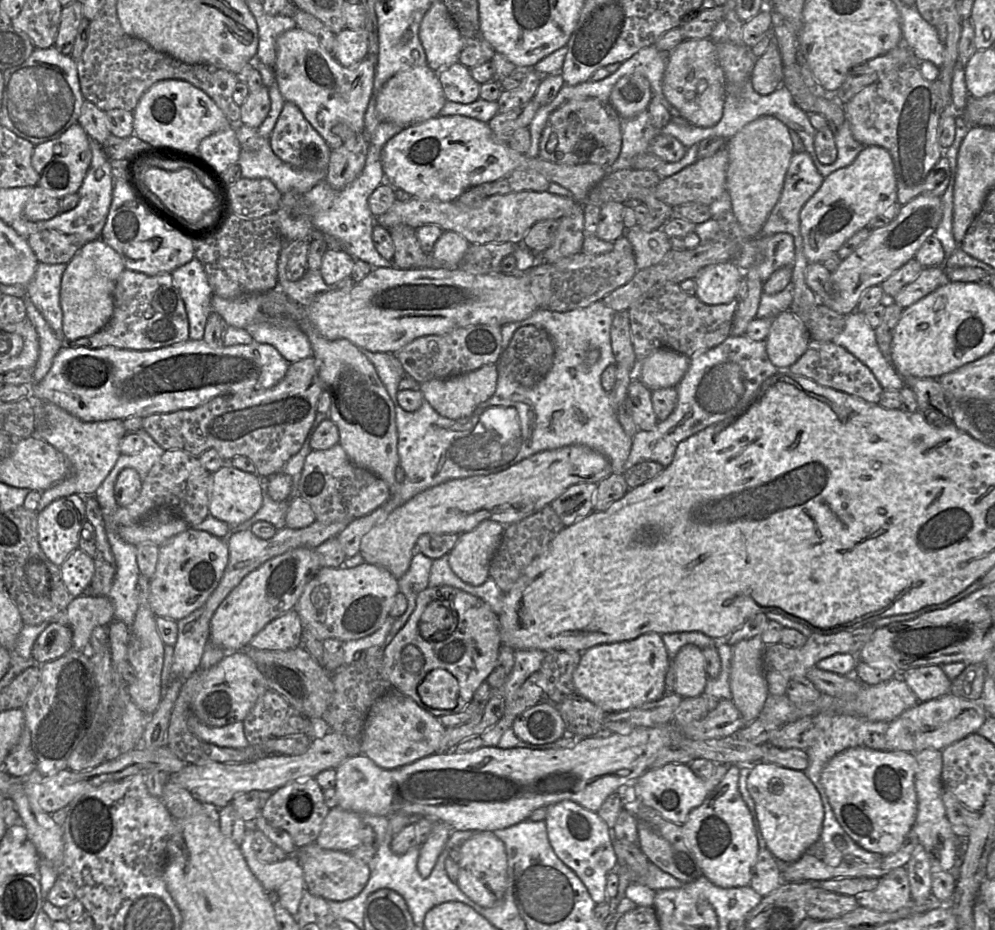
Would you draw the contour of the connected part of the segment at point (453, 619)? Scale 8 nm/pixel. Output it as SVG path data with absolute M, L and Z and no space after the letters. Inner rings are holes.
M436 600L427 605L419 620L419 633L429 642L447 639L457 626L457 614L448 600Z

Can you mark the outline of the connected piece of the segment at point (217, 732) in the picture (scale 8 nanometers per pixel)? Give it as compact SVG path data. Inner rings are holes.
M191 714L188 718L188 727L199 739L219 747L244 749L250 745L245 737L244 724L241 721L214 727L206 725Z

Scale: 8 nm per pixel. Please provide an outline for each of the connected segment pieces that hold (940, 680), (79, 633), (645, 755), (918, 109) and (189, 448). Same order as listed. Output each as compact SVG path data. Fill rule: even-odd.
M939 665L918 666L898 674L919 702L942 697L950 692L951 680Z
M81 595L73 597L66 608L72 632L72 649L91 648L90 637L97 626L107 627L114 620L114 606L108 596Z
M666 724L636 728L627 734L611 733L577 739L572 747L562 749L501 749L498 746L482 746L465 753L456 753L452 750L446 753L435 753L391 770L383 769L366 755L359 754L346 759L335 769L334 788L338 805L360 815L388 817L396 812L405 812L446 823L456 831L493 832L528 820L535 809L563 800L571 800L587 810L597 812L609 794L651 769L659 752L670 748L671 745L671 724Z
M920 66L888 73L842 104L855 140L865 146L877 145L888 150L895 169L897 202L901 205L923 193L931 168L944 155L939 144L939 123L945 110L939 80L924 78Z
M310 356L289 363L283 379L269 389L252 395L220 396L196 408L153 414L143 418L142 429L165 451L184 450L199 457L203 452L215 449L226 463L237 456L248 457L256 466L256 474L265 480L279 473L287 461L301 449L315 420L317 403L322 391L323 383L319 378L316 361Z

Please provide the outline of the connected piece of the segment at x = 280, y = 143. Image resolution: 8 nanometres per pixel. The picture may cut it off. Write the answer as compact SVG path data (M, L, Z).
M286 102L269 137L273 153L284 163L299 170L327 171L331 148L306 120L301 110L292 102Z

